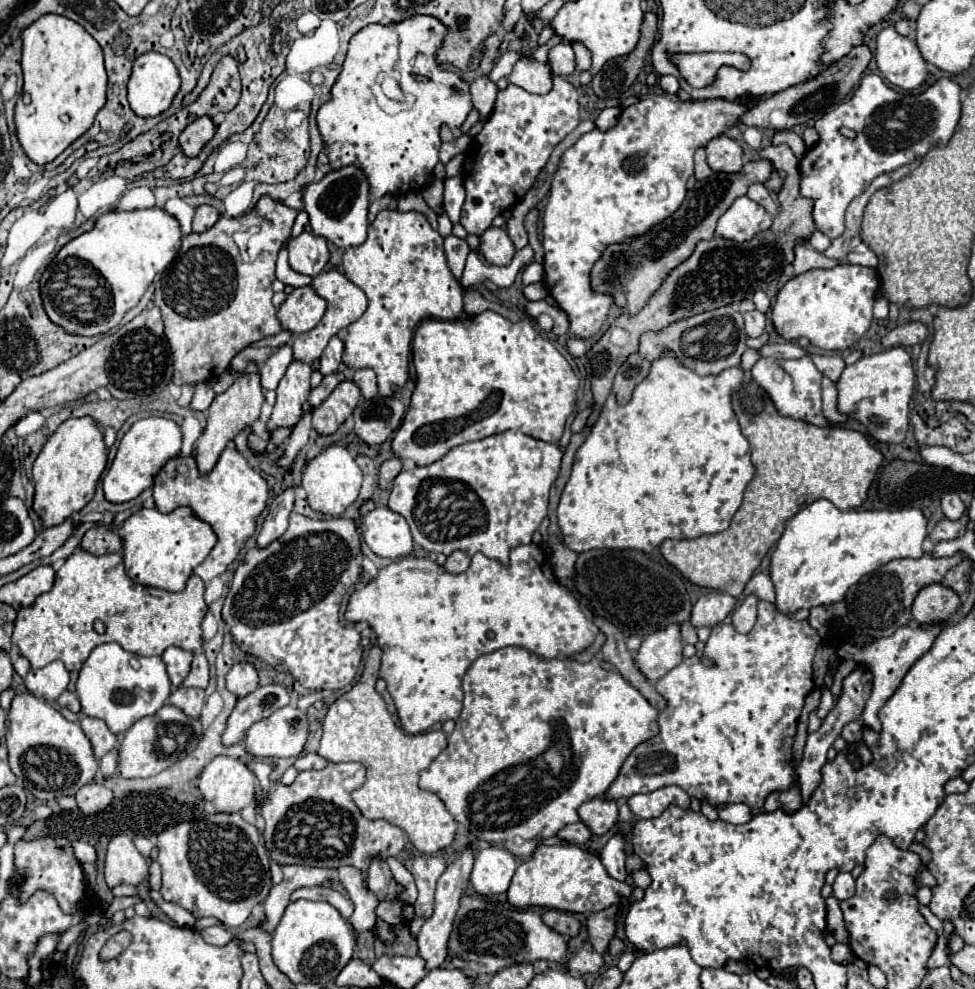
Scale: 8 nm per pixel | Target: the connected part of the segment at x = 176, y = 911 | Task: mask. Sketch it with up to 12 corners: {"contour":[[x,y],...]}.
{"contour":[[151,889],[151,899],[169,915],[179,927],[195,927],[195,917],[161,899]]}

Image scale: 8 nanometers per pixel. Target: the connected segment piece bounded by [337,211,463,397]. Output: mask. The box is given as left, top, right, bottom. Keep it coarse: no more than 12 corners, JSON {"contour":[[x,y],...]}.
{"contour":[[381,211],[343,269],[367,295],[337,333],[379,395],[409,379],[415,327],[463,289],[425,215]]}

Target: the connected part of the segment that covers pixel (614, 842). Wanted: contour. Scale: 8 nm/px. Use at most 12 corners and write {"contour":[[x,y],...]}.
{"contour":[[615,833],[601,851],[607,873],[625,881],[625,835]]}

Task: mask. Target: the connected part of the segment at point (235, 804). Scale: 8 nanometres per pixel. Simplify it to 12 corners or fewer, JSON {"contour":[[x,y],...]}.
{"contour":[[215,757],[197,787],[219,813],[255,801],[253,771]]}

